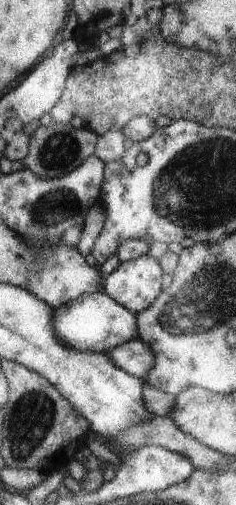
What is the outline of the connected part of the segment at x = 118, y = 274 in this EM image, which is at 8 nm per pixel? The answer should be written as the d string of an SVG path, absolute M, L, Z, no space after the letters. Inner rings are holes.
M148 255L120 262L110 275L104 276L103 293L126 310L138 314L161 293L162 271Z

